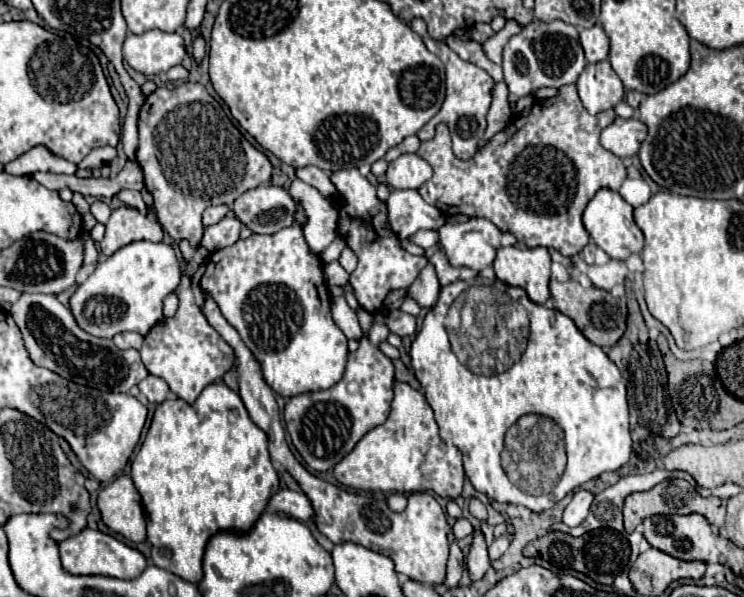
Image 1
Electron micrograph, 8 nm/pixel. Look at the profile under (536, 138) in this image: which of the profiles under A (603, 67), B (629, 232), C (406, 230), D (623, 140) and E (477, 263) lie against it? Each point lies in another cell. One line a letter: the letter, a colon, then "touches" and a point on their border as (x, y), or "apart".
A: touches (583, 105)
B: touches (585, 207)
C: touches (431, 204)
D: touches (606, 148)
E: touches (489, 220)

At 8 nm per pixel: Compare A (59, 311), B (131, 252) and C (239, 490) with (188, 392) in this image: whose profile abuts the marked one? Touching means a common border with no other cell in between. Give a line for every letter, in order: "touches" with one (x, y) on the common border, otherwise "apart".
A: touches (143, 362)
B: touches (153, 326)
C: touches (198, 396)

